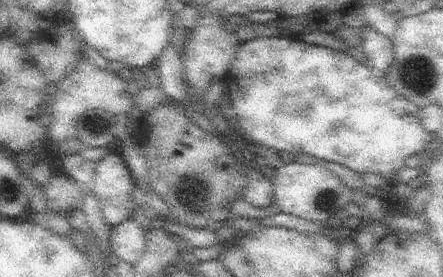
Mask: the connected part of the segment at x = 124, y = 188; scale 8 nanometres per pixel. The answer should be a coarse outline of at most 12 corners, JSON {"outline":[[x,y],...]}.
{"outline":[[118,153],[97,162],[91,188],[113,227],[142,191]]}

